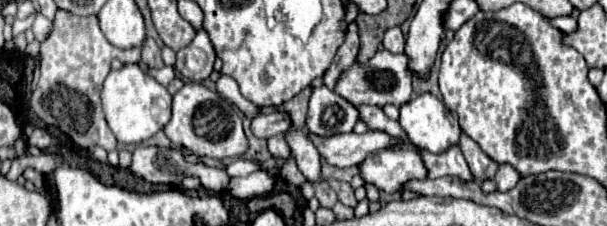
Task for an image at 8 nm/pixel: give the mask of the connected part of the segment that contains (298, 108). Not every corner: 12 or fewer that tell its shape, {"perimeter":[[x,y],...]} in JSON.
{"perimeter":[[304,88],[279,106],[261,107],[262,114],[286,111],[296,129],[306,129],[309,98]]}

